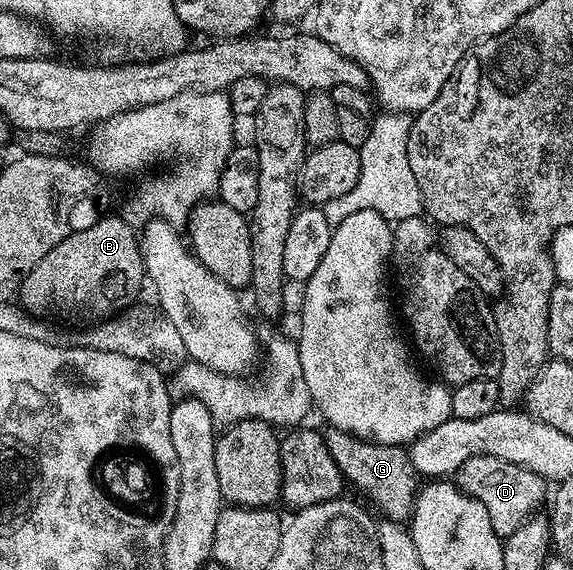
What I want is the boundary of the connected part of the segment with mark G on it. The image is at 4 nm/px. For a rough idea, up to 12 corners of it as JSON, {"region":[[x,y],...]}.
{"region":[[329,428],[349,486],[389,521],[412,516],[418,474],[399,445]]}

